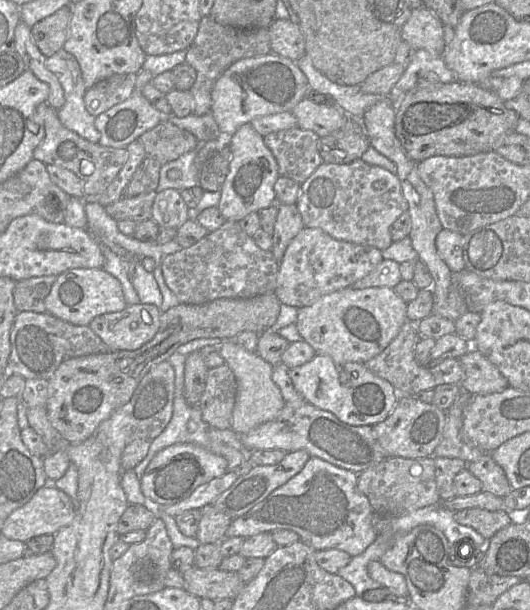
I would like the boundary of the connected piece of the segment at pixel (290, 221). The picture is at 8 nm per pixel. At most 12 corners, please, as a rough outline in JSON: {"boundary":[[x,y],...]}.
{"boundary":[[277,204],[272,254],[279,264],[305,227],[295,205]]}

